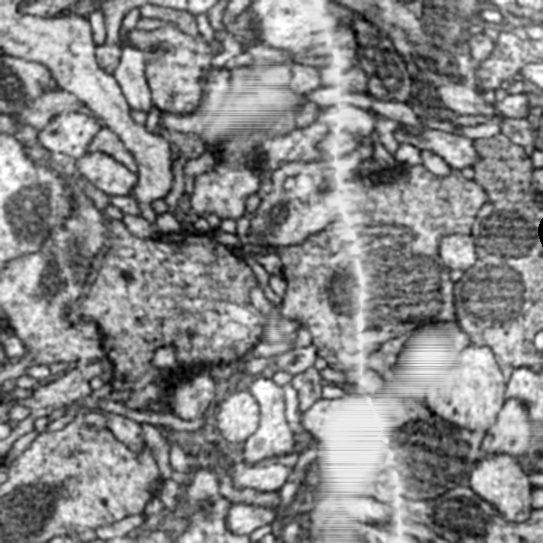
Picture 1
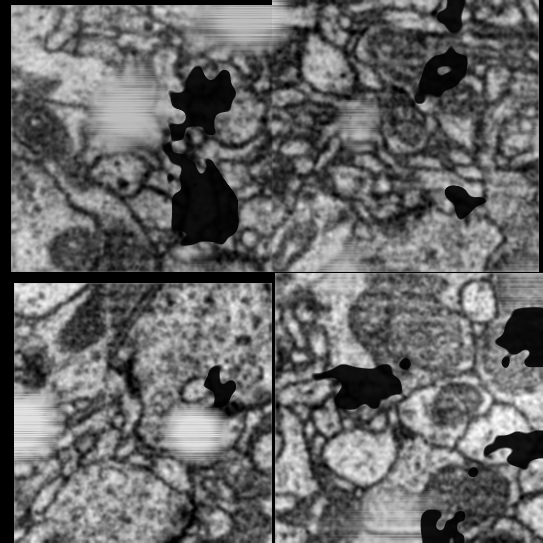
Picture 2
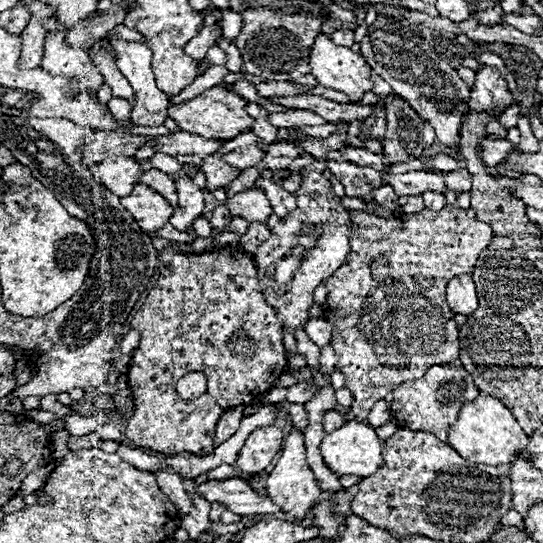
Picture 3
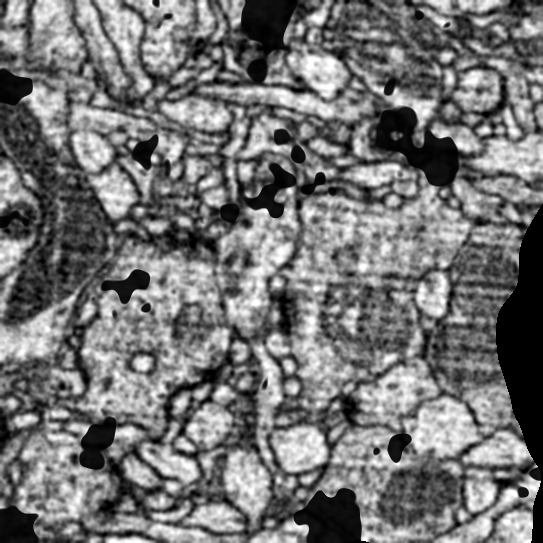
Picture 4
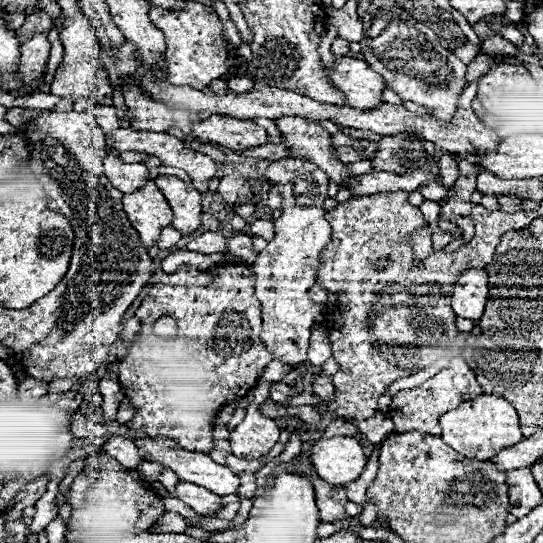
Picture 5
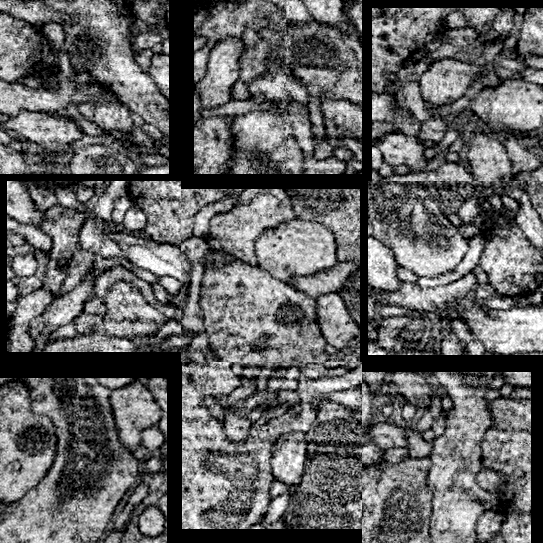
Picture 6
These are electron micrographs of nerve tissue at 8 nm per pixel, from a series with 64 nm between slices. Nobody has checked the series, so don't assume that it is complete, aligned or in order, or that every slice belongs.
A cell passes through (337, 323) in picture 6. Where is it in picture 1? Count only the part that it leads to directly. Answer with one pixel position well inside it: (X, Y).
(513, 430)

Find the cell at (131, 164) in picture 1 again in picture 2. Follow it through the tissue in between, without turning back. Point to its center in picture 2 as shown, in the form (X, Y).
(160, 179)

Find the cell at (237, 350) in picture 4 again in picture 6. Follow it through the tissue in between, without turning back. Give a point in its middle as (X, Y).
(456, 20)

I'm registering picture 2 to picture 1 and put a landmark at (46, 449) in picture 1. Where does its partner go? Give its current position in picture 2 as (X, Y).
(74, 489)

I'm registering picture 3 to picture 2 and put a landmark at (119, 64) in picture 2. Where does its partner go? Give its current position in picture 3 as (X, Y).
(95, 75)

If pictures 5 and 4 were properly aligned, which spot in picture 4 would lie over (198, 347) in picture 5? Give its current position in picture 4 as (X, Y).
(158, 331)

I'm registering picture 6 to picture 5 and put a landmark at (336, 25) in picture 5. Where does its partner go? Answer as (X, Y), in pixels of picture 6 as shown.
(143, 17)

